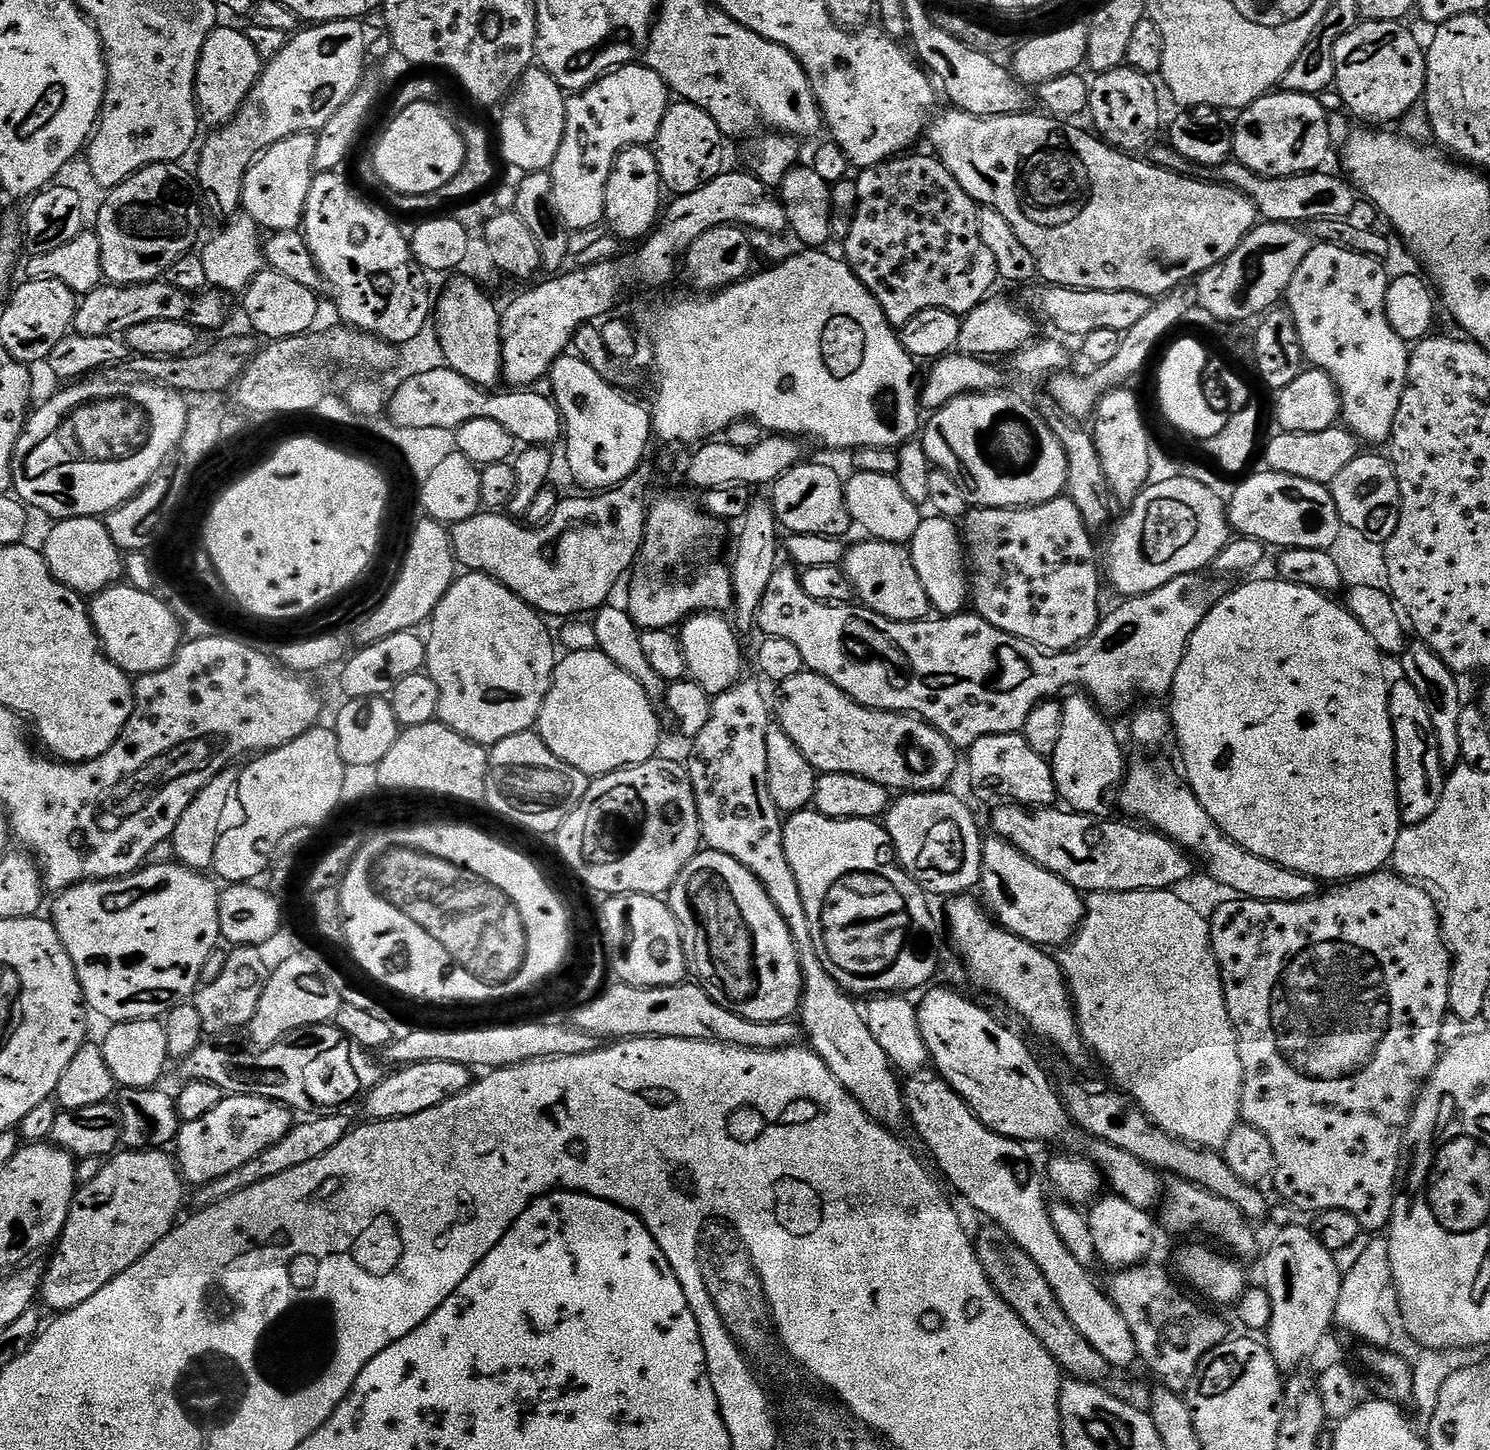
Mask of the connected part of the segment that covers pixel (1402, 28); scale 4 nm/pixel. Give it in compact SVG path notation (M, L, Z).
M1364 20L1356 25L1354 30L1350 30L1350 34L1346 34L1338 42L1338 46L1334 46L1334 66L1336 67L1335 91L1340 91L1340 100L1345 104L1343 107L1347 109L1353 117L1361 116L1364 120L1394 120L1400 122L1404 115L1410 110L1412 105L1419 103L1424 94L1424 79L1426 78L1426 55L1422 44L1416 41L1416 36L1407 28L1407 23L1399 20Z

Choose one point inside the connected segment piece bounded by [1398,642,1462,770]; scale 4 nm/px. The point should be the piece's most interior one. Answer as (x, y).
(1436, 684)

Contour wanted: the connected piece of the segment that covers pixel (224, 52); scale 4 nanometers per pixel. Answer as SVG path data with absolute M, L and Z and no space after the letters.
M218 26L206 38L206 46L202 46L202 54L196 71L196 107L198 115L205 125L219 126L228 123L236 117L245 100L248 99L250 90L256 84L262 71L262 61L258 58L258 50L254 50L254 42L250 42L247 31L239 32L236 28Z

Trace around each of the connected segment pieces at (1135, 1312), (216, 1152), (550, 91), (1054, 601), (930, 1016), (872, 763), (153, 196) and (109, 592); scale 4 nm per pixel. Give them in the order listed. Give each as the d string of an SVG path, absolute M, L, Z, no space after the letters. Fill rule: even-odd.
M1141 1262L1131 1268L1113 1271L1112 1281L1106 1284L1114 1306L1126 1318L1130 1332L1134 1334L1136 1355L1152 1367L1163 1387L1172 1392L1183 1393L1194 1378L1196 1363L1214 1346L1229 1339L1230 1332L1220 1316L1199 1308L1164 1268L1153 1262Z
M225 1095L218 1106L210 1110L210 1114L181 1123L174 1141L174 1155L180 1165L180 1175L189 1185L203 1186L230 1174L230 1170L244 1166L250 1158L256 1158L262 1150L281 1140L292 1128L292 1116L293 1109L265 1096Z
M533 66L521 76L516 87L503 101L504 113L500 116L500 140L498 136L498 152L504 155L508 164L521 168L521 173L542 172L551 169L554 158L558 154L558 146L562 146L562 134L566 130L566 106L568 105L564 89L550 78L550 74L539 66Z
M1067 494L1045 504L1031 504L1029 508L969 507L962 517L962 537L970 573L970 604L976 607L975 615L1006 634L1037 644L1045 652L1069 652L1092 637L1102 619L1102 568L1096 565L1093 533L1082 522L1078 506Z
M929 987L921 1000L918 1000L916 1013L918 1026L922 1030L922 1038L928 1047L931 1063L936 1064L935 1071L956 1091L969 1106L972 1113L979 1118L988 1129L1000 1136L1008 1136L1011 1140L1029 1142L1028 1140L1064 1140L1074 1125L1064 1109L1059 1091L1048 1081L1042 1065L1036 1056L1003 1024L995 1020L984 1008L979 1008L972 1000L951 992L948 988Z
M807 670L794 674L792 678L786 678L779 681L780 701L774 704L774 716L778 719L778 727L785 732L790 738L790 742L794 742L794 746L798 746L798 750L804 755L808 761L812 763L812 767L817 773L825 772L841 772L842 774L854 774L866 778L870 782L878 782L882 786L886 786L890 790L903 794L906 792L938 792L945 787L944 784L956 772L956 756L957 749L953 748L952 743L941 734L932 724L926 723L915 714L905 714L902 712L884 712L880 708L867 708L862 706L857 700L852 700L838 686L834 686L834 682L830 682L824 676L819 676L816 672Z
M176 162L152 164L111 189L105 195L108 197L94 225L98 242L102 242L105 281L110 284L145 284L159 280L174 262L178 262L178 258L193 251L200 236L197 192L189 169Z
M117 582L111 588L104 588L91 597L90 615L92 624L100 636L100 644L110 658L110 662L114 662L114 666L127 672L129 677L139 678L170 666L170 662L180 649L182 643L180 623L176 621L176 615L171 612L167 603L163 599L159 600L158 597L156 592L143 592L127 582Z

